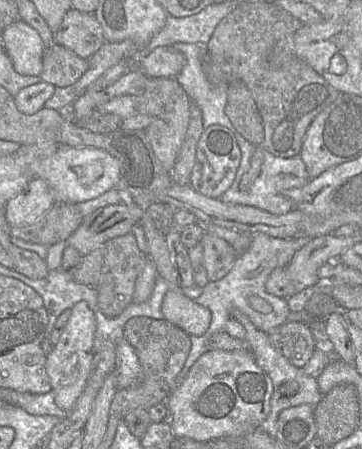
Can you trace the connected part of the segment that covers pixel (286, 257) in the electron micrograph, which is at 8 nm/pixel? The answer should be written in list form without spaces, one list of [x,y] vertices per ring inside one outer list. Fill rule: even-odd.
[[[254,233],[251,235],[252,243],[250,248],[242,255],[236,257],[232,269],[226,276],[216,282],[209,282],[203,290],[197,286],[181,288],[181,292],[186,297],[209,309],[212,318],[209,329],[203,336],[191,336],[191,350],[182,371],[176,379],[175,389],[181,384],[193,364],[208,351],[208,341],[210,337],[215,333],[225,332],[226,323],[232,317],[233,310],[241,311],[250,319],[257,329],[265,333],[269,333],[272,329],[287,322],[290,310],[286,299],[268,294],[265,284],[268,277],[275,269],[286,268],[297,251],[304,247],[313,238],[284,240],[271,237],[264,233]],[[252,295],[257,295],[268,302],[271,306],[271,312],[264,314],[253,309],[249,302],[249,298]]]

